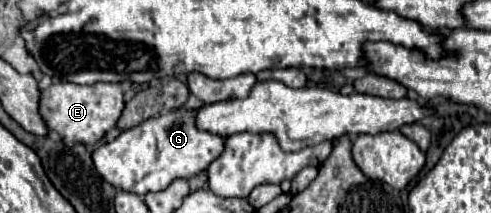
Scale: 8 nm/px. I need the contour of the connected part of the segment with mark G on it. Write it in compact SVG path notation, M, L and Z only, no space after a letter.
M174 109L166 115L152 117L138 127L122 131L114 141L98 147L92 153L96 171L114 187L122 191L146 195L150 191L164 191L176 179L190 179L206 171L208 165L222 155L226 137L202 131L196 127L198 109Z

